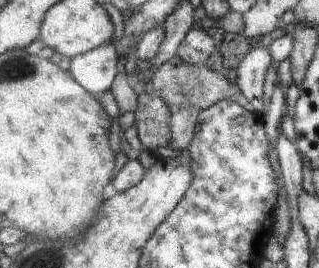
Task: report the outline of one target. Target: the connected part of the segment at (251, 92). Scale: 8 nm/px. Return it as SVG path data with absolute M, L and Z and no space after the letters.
M257 46L249 52L238 67L238 86L253 105L255 112L266 112L266 100L264 100L264 84L270 64L275 61L271 47Z

